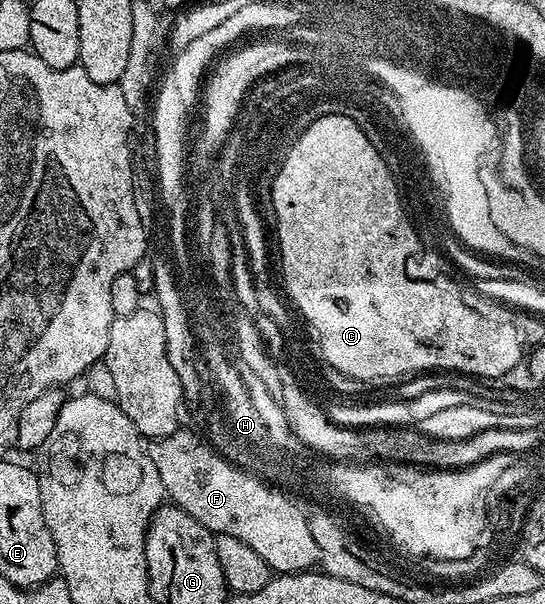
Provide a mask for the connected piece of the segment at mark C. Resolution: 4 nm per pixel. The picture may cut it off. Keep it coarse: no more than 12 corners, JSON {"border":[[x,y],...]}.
{"border":[[346,113],[270,186],[327,366],[508,375],[518,343],[406,281],[413,220]]}

